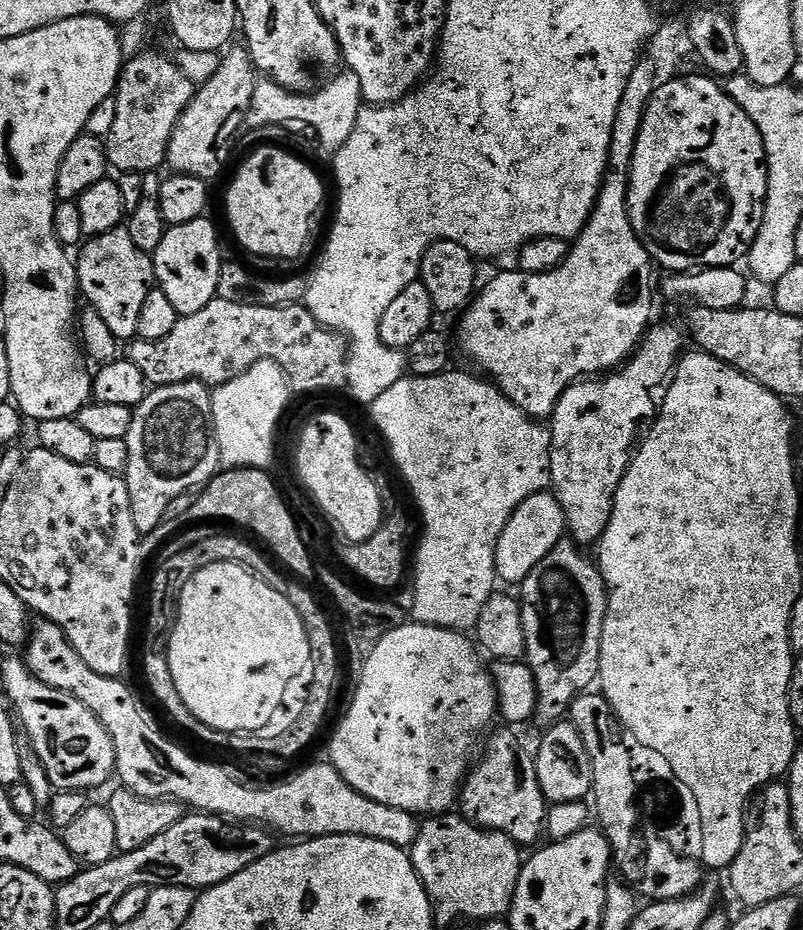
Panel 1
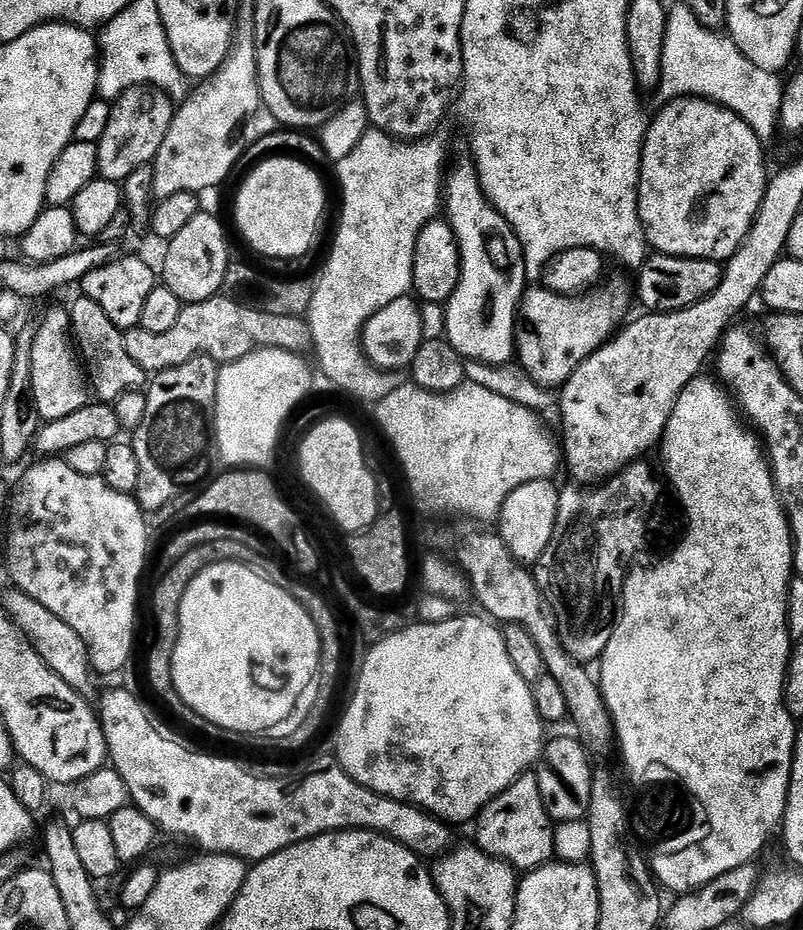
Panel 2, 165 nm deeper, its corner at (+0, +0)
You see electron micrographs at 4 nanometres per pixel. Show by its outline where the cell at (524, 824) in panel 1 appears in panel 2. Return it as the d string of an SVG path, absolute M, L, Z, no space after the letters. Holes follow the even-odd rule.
M535 771L525 772L507 790L498 794L498 798L491 800L476 817L474 827L475 847L495 860L516 860L513 869L517 864L524 864L521 873L527 874L535 868L541 868L540 860L545 864L552 860L548 855L548 848L554 851L554 821L546 814ZM528 844L532 844L532 856L528 856Z

